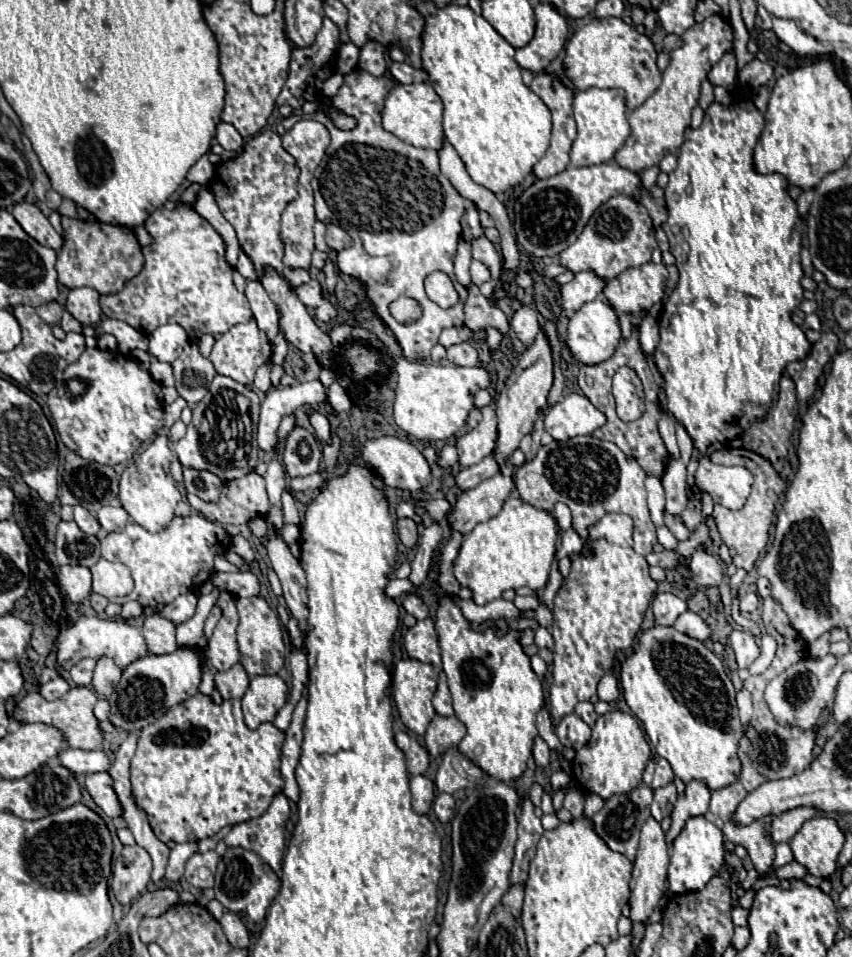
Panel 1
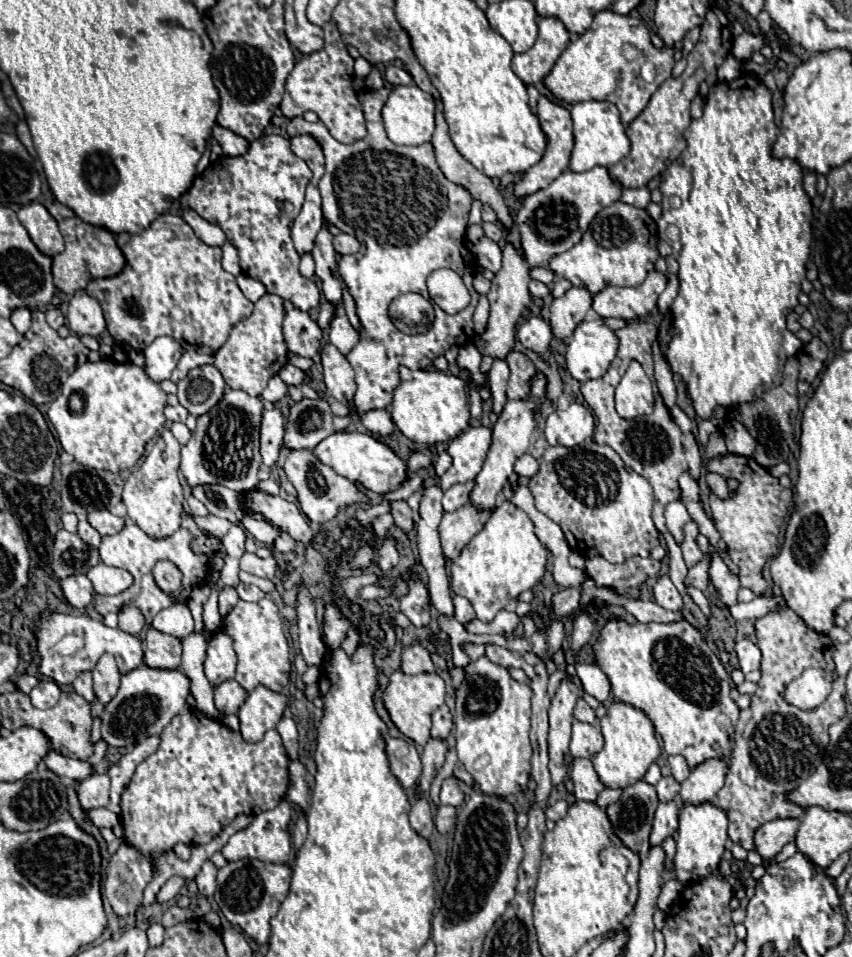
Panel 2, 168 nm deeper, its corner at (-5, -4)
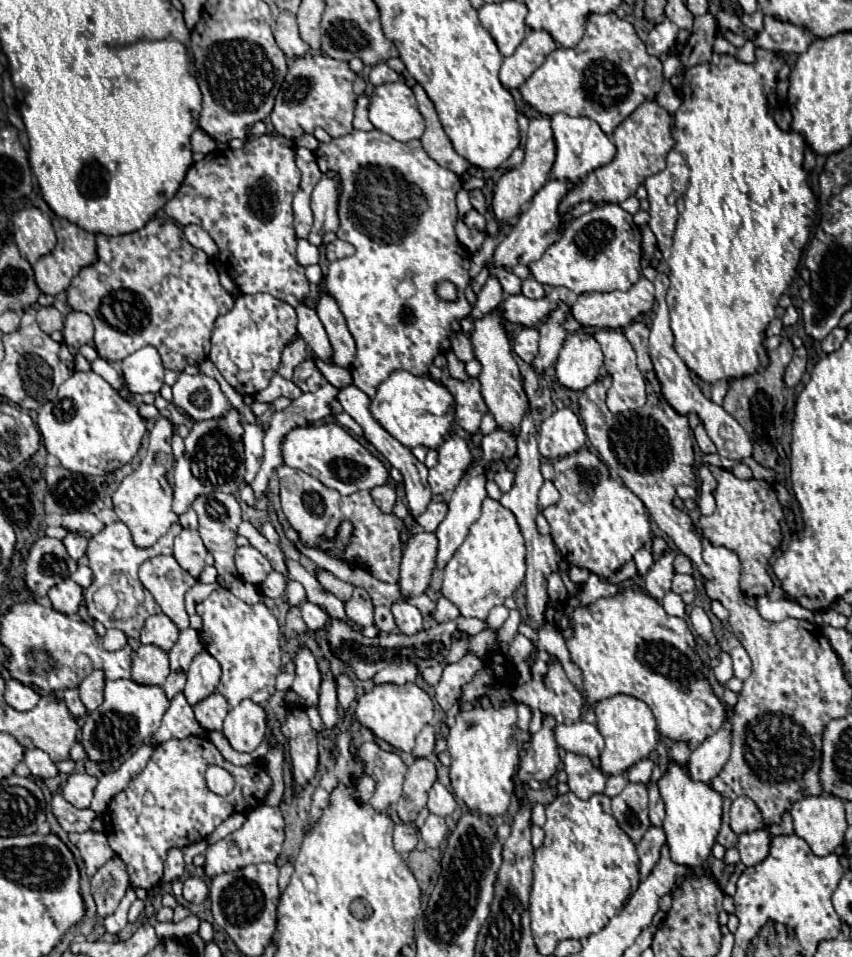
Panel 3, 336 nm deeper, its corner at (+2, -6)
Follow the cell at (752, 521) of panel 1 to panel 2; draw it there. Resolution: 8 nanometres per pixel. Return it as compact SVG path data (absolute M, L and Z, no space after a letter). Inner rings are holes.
M726 454L710 460L706 464L710 472L718 472L724 478L736 478L740 482L738 494L728 500L720 500L714 494L710 496L710 508L712 508L712 520L718 532L722 534L722 540L728 546L728 554L734 560L734 564L740 568L740 584L744 588L750 588L756 594L762 594L768 584L762 578L764 564L774 556L778 548L778 534L780 524L788 514L788 506L792 502L792 490L782 488L778 484L778 478L772 476L764 466L760 466L754 458Z

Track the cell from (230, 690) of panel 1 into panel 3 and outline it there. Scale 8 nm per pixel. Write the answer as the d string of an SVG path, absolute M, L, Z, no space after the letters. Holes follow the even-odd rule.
M215 692L209 698L205 698L203 702L199 702L193 708L193 712L195 712L195 720L199 722L199 726L203 730L213 732L213 730L221 730L223 720L225 720L225 716L229 712L229 704L219 692Z

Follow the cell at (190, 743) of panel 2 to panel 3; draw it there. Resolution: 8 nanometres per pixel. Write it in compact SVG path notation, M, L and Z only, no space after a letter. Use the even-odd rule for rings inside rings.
M189 736L185 740L167 740L155 748L155 752L153 752L151 760L147 762L147 766L143 768L143 772L139 776L135 776L129 782L129 786L111 800L109 808L103 814L105 834L107 834L107 840L113 848L113 852L127 864L131 884L149 890L163 876L163 864L165 864L169 848L185 848L189 844L195 844L195 842L207 838L227 816L231 816L235 812L247 812L247 810L261 806L269 788L271 788L271 778L263 766L255 766L255 764L245 766L245 768L233 766L219 754L219 750L207 738ZM211 764L225 768L233 776L235 788L231 794L217 796L215 792L211 792L207 788L205 770Z

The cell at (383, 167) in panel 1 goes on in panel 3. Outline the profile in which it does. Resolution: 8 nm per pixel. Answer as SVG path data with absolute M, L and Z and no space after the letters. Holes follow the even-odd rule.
M353 130L353 132L345 134L345 136L341 136L341 138L335 138L335 140L329 142L329 144L321 144L321 146L315 150L315 156L317 156L317 164L319 164L321 172L335 170L335 172L341 174L341 188L343 188L343 192L341 192L341 208L339 208L341 226L339 226L339 230L337 230L337 238L339 238L339 240L351 242L351 244L355 246L355 250L357 250L351 258L341 258L341 260L335 260L335 262L329 264L329 272L327 272L327 276L325 276L325 290L327 290L329 296L335 298L339 310L343 312L343 316L345 316L345 320L347 320L349 332L351 332L351 336L353 336L353 340L355 340L355 344L357 344L357 356L355 356L353 370L351 370L353 382L355 382L355 386L357 386L359 390L363 390L369 398L373 398L377 386L379 386L385 378L389 378L389 374L391 374L393 370L401 370L401 368L403 368L403 370L407 370L407 372L411 372L411 374L415 374L415 376L427 374L429 366L433 364L433 358L435 358L437 354L447 352L447 350L451 348L449 332L455 332L457 326L459 326L459 320L471 312L471 304L469 304L467 298L465 298L465 288L467 288L467 286L465 286L465 270L467 270L467 284L469 284L469 280L471 280L471 278L469 278L469 254L465 256L465 250L463 250L463 246L459 244L459 240L457 240L457 236L455 236L455 222L457 222L455 194L457 194L457 190L461 188L461 178L459 178L457 174L453 174L451 170L445 170L445 168L441 168L437 162L433 162L433 160L427 156L427 152L423 150L423 146L421 146L419 140L397 142L397 140L393 140L391 136L387 136L387 134L379 132L379 130L373 130L373 132ZM403 278L411 278L411 280L417 284L417 294L415 294L413 298L409 298L409 300L403 300L403 298L397 296L397 292L395 292L397 282L401 282ZM441 280L449 280L449 282L453 282L453 284L457 286L457 300L455 300L455 302L445 302L445 300L441 300L441 298L437 296L435 286L437 286L437 282L441 282Z

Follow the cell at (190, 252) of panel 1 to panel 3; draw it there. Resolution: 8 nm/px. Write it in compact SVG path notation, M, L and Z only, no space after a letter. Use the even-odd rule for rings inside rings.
M153 218L141 230L105 236L97 234L97 260L81 268L67 288L67 304L91 316L95 326L97 352L105 360L123 360L143 346L157 348L165 370L183 372L187 364L199 366L209 356L209 340L213 322L217 316L227 314L233 308L233 296L221 286L219 274L211 258L191 246L183 234L183 228L177 226L171 218Z

